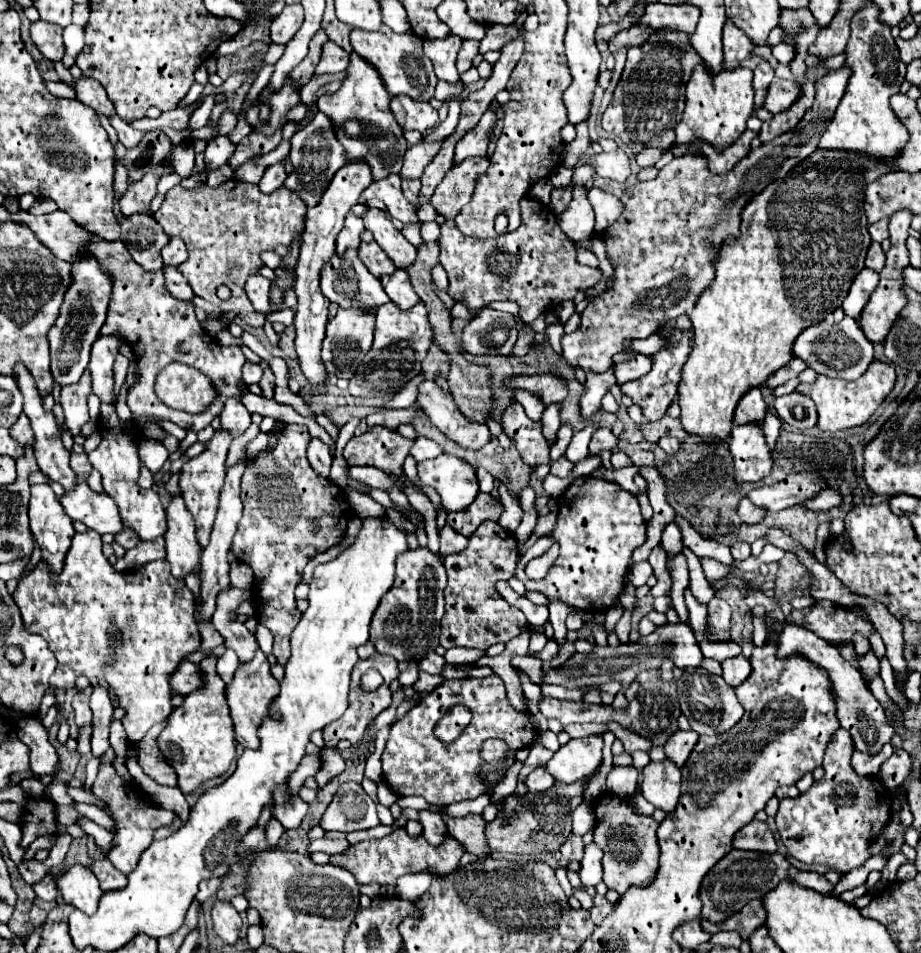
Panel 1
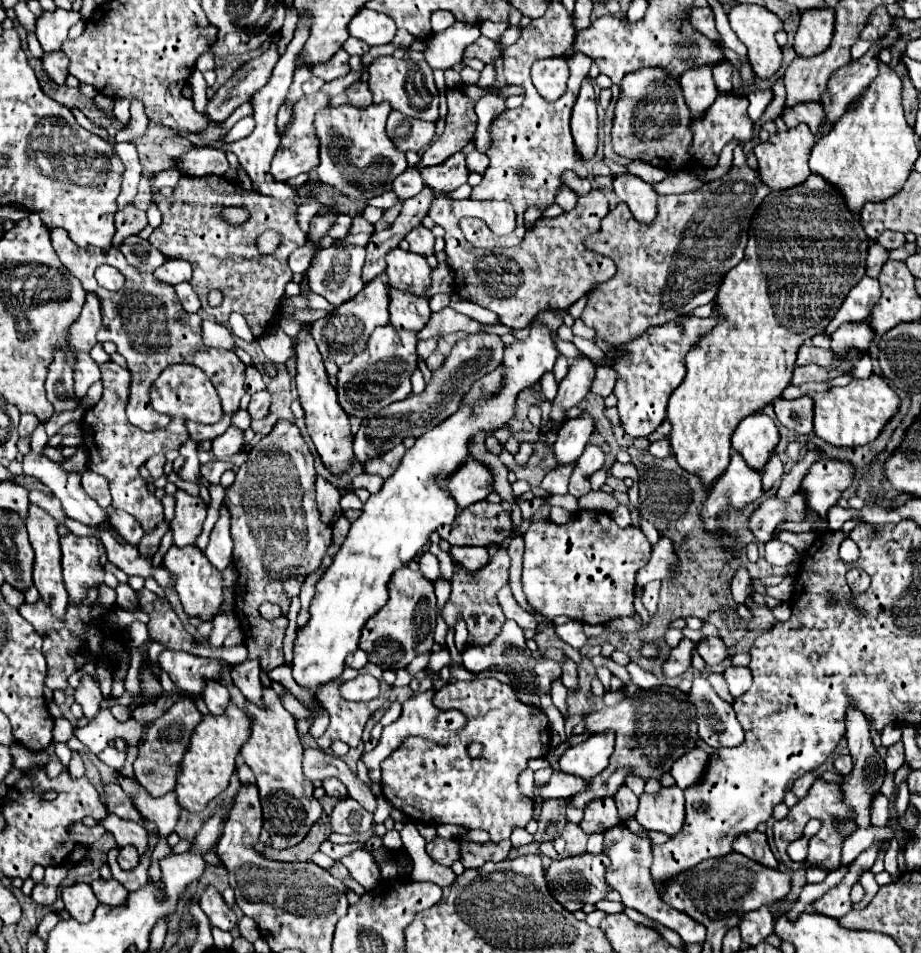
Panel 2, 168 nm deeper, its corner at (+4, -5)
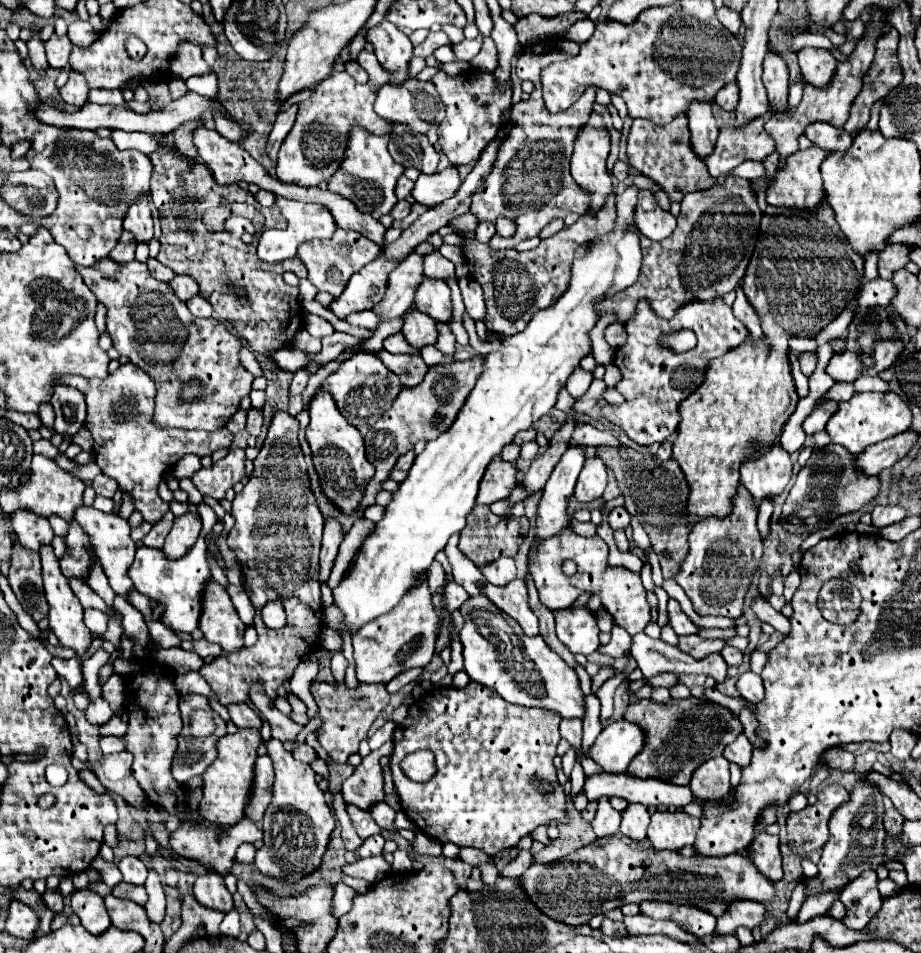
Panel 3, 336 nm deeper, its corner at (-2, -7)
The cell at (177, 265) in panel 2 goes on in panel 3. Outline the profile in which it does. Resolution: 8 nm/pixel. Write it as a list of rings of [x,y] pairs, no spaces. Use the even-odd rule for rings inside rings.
[[[175,276],[175,280],[171,282],[171,288],[173,288],[175,296],[177,296],[181,302],[187,302],[187,300],[191,300],[193,296],[199,294],[197,282],[191,280],[189,276]]]

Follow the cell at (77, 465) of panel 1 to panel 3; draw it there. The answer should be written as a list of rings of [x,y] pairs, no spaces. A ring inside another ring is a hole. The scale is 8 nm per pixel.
[[[45,439],[33,442],[33,450],[35,454],[41,454],[47,458],[55,458],[59,454],[59,450],[51,444],[51,441]]]

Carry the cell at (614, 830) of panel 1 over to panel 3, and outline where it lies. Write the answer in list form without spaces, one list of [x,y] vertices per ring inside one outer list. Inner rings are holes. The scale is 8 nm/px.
[[[649,902],[649,904],[641,904],[641,912],[657,920],[673,920],[683,930],[689,930],[695,936],[709,936],[715,932],[717,926],[717,918],[713,914],[687,904]]]

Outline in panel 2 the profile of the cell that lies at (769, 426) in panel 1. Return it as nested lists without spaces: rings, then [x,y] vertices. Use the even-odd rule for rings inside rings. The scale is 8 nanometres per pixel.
[[[771,452],[769,454],[769,460],[765,462],[765,468],[763,468],[763,488],[765,492],[783,476],[783,462],[779,460],[777,452]]]

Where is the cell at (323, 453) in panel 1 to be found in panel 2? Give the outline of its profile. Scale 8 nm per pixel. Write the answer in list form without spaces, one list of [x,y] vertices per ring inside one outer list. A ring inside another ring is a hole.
[[[317,476],[315,488],[317,488],[317,506],[319,506],[319,512],[323,514],[323,520],[327,524],[333,524],[337,520],[337,516],[341,514],[341,508],[339,508],[341,494],[323,476]]]

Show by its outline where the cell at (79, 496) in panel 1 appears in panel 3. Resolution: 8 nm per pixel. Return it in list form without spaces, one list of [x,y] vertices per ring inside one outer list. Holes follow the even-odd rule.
[[[203,502],[197,506],[202,520],[202,530],[195,546],[181,558],[181,560],[165,560],[161,550],[155,548],[137,548],[135,562],[129,568],[129,576],[143,596],[155,600],[161,604],[165,610],[161,614],[161,622],[169,626],[175,632],[193,632],[199,626],[199,616],[201,616],[201,602],[203,602],[203,592],[207,582],[211,580],[211,568],[207,562],[206,535],[212,531],[217,523],[217,516],[210,506]]]

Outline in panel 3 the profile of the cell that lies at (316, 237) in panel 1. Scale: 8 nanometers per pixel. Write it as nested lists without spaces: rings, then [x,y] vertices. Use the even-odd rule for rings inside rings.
[[[327,392],[315,394],[309,414],[311,414],[311,422],[307,426],[307,442],[321,482],[321,490],[335,508],[339,508],[345,514],[353,514],[361,498],[365,496],[365,488],[369,480],[375,476],[373,464],[369,464],[369,460],[365,458],[363,436],[359,434],[357,428],[349,426],[347,420],[337,412],[337,406],[333,404]]]

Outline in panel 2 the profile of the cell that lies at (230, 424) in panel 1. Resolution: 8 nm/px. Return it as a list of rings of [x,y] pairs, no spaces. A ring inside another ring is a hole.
[[[229,426],[223,434],[213,440],[213,452],[217,460],[227,460],[229,456],[237,454],[243,446],[243,430],[237,426]]]

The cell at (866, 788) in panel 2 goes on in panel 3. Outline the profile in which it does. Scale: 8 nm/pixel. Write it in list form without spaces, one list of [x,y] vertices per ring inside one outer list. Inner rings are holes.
[[[855,784],[849,802],[841,804],[837,812],[833,812],[829,820],[829,840],[821,852],[821,860],[817,864],[819,874],[815,878],[803,878],[805,894],[815,896],[829,890],[843,890],[849,882],[853,882],[863,870],[875,870],[881,864],[889,864],[885,856],[885,830],[883,830],[883,796],[875,788],[867,784]]]

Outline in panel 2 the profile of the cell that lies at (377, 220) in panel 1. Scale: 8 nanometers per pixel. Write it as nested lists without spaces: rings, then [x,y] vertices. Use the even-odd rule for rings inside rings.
[[[391,248],[387,252],[387,282],[397,290],[407,290],[417,296],[425,296],[429,288],[431,268],[421,254],[411,250]]]

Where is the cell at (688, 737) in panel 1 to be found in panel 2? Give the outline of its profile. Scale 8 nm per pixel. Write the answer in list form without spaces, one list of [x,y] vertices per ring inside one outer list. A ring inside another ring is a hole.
[[[691,748],[671,766],[671,776],[677,786],[683,790],[691,786],[691,782],[699,782],[699,774],[703,774],[703,766],[707,766],[707,752],[701,748]]]

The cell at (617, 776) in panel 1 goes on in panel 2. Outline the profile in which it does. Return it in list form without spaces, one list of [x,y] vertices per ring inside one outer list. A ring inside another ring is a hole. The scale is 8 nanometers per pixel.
[[[623,784],[623,786],[617,790],[617,794],[615,794],[615,804],[617,804],[617,808],[619,808],[621,822],[623,822],[627,816],[635,814],[635,810],[637,810],[637,798],[635,798],[635,794],[631,792],[631,788],[629,788],[627,784]]]

